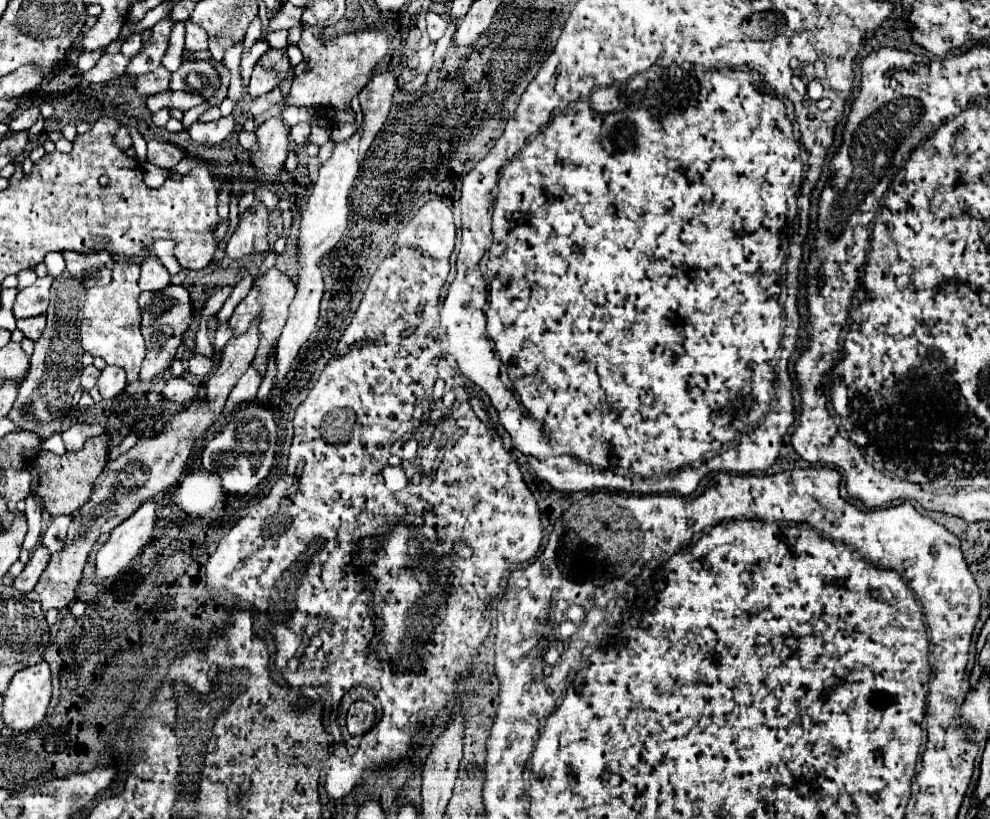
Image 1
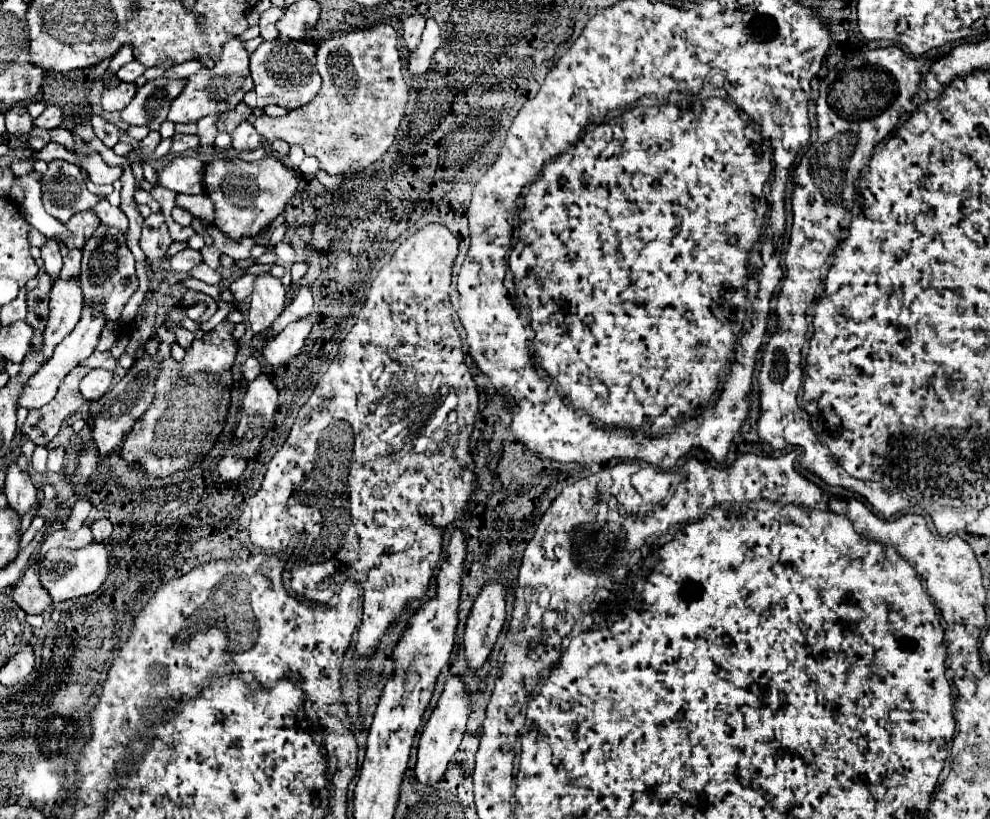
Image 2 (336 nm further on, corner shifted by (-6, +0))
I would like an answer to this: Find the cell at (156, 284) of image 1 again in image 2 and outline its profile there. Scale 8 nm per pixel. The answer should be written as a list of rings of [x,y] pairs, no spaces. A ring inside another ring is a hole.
[[[151,213],[143,221],[143,231],[141,231],[141,239],[139,239],[139,245],[141,245],[143,253],[147,255],[147,261],[151,265],[165,263],[167,261],[167,249],[169,249],[171,241],[173,239],[167,233],[163,213]]]

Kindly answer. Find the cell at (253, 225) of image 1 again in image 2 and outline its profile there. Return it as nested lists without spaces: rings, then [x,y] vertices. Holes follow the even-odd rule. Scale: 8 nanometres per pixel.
[[[259,273],[253,279],[253,295],[249,303],[249,327],[261,333],[273,325],[273,321],[285,309],[285,285],[271,273]]]

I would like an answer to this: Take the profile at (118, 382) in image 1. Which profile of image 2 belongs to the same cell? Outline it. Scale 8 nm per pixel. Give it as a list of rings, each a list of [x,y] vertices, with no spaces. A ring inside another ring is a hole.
[[[91,369],[83,379],[81,379],[81,395],[87,401],[95,401],[103,397],[113,381],[113,371],[107,369]]]

